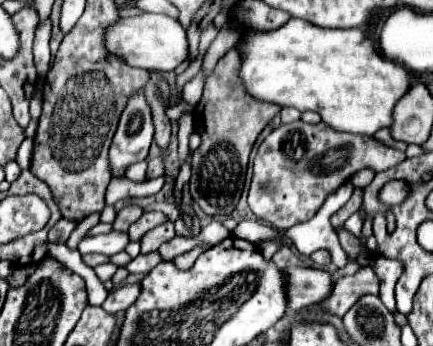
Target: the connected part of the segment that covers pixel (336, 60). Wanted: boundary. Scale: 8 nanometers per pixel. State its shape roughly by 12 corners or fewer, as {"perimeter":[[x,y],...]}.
{"perimeter":[[364,30],[248,32],[248,96],[336,132],[392,124],[410,74]]}

